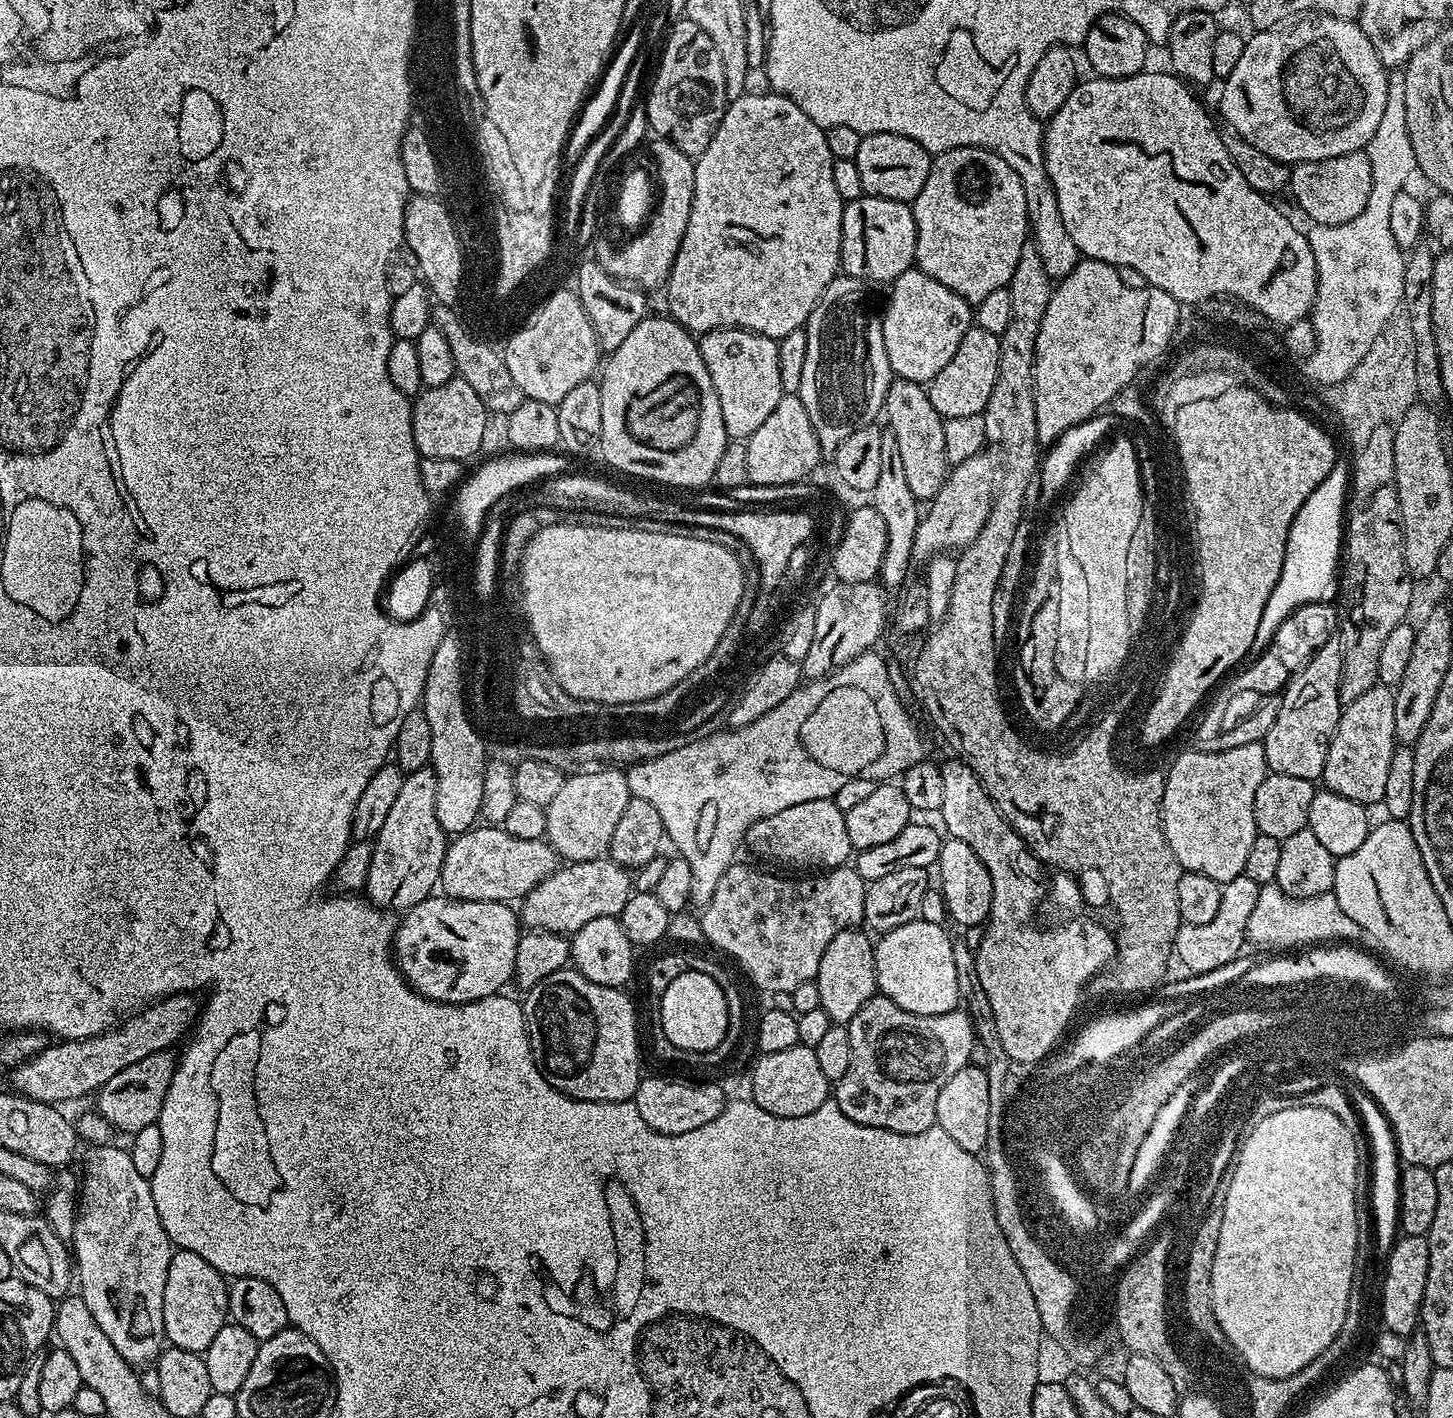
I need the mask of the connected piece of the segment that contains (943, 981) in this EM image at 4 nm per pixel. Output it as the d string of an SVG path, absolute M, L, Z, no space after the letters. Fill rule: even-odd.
M917 918L906 922L906 926L898 926L898 930L883 933L874 944L879 995L890 998L890 1002L902 1006L902 1010L910 1010L910 1014L933 1016L957 1011L962 999L950 932L946 929L944 924Z

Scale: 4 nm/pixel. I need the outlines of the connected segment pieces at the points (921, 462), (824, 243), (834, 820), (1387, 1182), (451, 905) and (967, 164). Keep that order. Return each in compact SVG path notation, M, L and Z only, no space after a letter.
M893 379L884 399L883 419L888 419L887 431L894 434L898 451L906 470L906 483L916 495L917 501L931 502L944 485L944 478L950 470L946 454L944 417L930 406L928 389L923 384L909 380Z
M771 90L763 91L749 91L731 101L724 109L724 117L716 127L716 133L710 138L710 146L706 146L704 153L694 160L694 206L690 210L690 222L686 222L686 234L682 238L682 246L678 246L678 254L674 258L674 266L666 285L667 315L693 334L703 334L715 328L744 328L748 332L757 332L779 342L783 336L790 334L790 330L798 330L807 325L814 306L820 301L820 295L841 271L842 214L846 201L838 194L838 190L834 190L833 159L830 146L826 146L826 131L819 128L809 116L802 114L800 107L790 102L790 98Z
M835 799L811 800L787 810L778 810L778 814L762 818L762 822L754 822L744 835L744 844L750 851L776 864L797 864L800 870L841 867L849 863L854 852L850 834L846 834L844 812L838 810Z
M1353 1085L1350 1090L1352 1097L1352 1108L1360 1116L1361 1127L1364 1134L1367 1134L1372 1150L1372 1164L1370 1163L1371 1194L1368 1199L1368 1206L1372 1208L1372 1218L1376 1230L1376 1244L1383 1250L1391 1249L1395 1243L1399 1231L1400 1216L1400 1174L1402 1161L1396 1146L1396 1137L1389 1126L1384 1112L1377 1102L1364 1088Z
M433 894L428 899L418 902L418 906L405 911L399 917L396 925L396 934L394 937L394 959L396 967L400 969L401 975L408 981L408 984L418 994L430 998L439 1004L472 1004L476 1000L481 1000L487 996L497 995L500 988L507 980L511 981L514 976L514 954L518 950L518 942L522 935L522 924L518 919L511 903L503 904L502 902L474 902L473 900L449 900L443 894Z
M951 148L945 152L935 153L932 156L932 165L930 166L930 174L926 178L926 186L922 186L922 190L917 194L915 200L911 201L911 205L916 223L915 267L919 268L920 271L930 274L930 278L942 282L942 286L954 290L954 294L958 294L967 304L973 306L982 302L982 298L988 297L993 290L1006 288L1008 283L1012 281L1014 266L1018 266L1018 258L1022 258L1022 250L1029 243L1030 229L1026 214L1024 183L1020 181L1020 176L1014 170L1010 170L1010 166L1006 166L1006 162L1002 158L998 158L998 154L981 148Z

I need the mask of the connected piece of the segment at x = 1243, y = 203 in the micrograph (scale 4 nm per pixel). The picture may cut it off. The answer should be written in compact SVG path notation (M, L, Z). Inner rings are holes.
M1145 70L1134 74L1130 78L1114 78L1113 80L1105 76L1091 79L1092 80L1081 79L1079 83L1077 83L1076 87L1072 89L1070 98L1066 98L1066 102L1062 102L1062 107L1058 109L1058 114L1054 114L1046 121L1046 127L1044 129L1044 165L1046 166L1046 174L1050 178L1054 194L1058 198L1058 211L1062 214L1062 226L1066 226L1067 232L1070 233L1070 238L1074 238L1074 246L1080 251L1081 257L1090 260L1101 260L1107 264L1112 264L1116 268L1130 266L1130 270L1138 270L1138 274L1142 274L1142 278L1146 278L1146 282L1149 286L1157 288L1158 290L1166 290L1166 294L1170 294L1184 306L1188 306L1188 304L1195 304L1196 306L1205 300L1231 298L1241 305L1262 313L1268 322L1280 324L1279 326L1287 326L1305 319L1312 311L1313 302L1316 301L1316 263L1314 262L1314 254L1312 253L1312 247L1310 246L1308 237L1303 231L1299 232L1299 230L1271 204L1273 201L1269 199L1269 197L1263 196L1258 190L1254 190L1254 186L1250 186L1250 182L1246 182L1246 178L1242 178L1242 170L1238 170L1238 166L1234 166L1234 162L1226 150L1221 129L1216 129L1216 124L1208 117L1207 110L1192 97L1193 89L1189 87L1185 81L1181 80L1179 76L1168 70L1165 70L1165 72L1151 72L1151 70Z

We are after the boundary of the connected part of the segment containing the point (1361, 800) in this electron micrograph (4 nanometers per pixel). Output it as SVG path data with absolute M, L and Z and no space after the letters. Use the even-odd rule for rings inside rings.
M1377 682L1362 694L1362 698L1354 698L1354 702L1343 705L1326 754L1322 784L1327 791L1342 794L1342 798L1365 806L1379 805L1383 801L1390 758L1398 747L1394 734L1395 697L1396 693L1389 685Z

